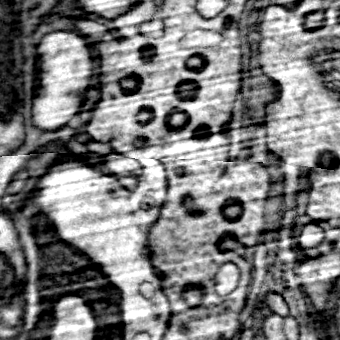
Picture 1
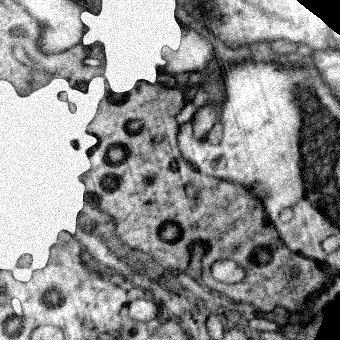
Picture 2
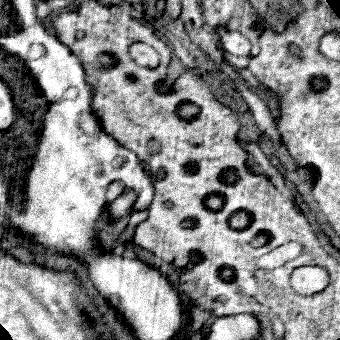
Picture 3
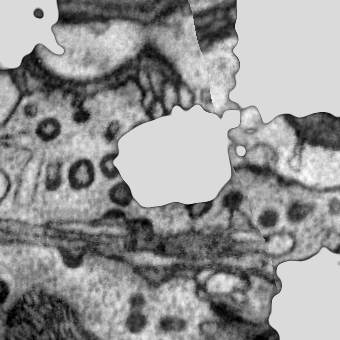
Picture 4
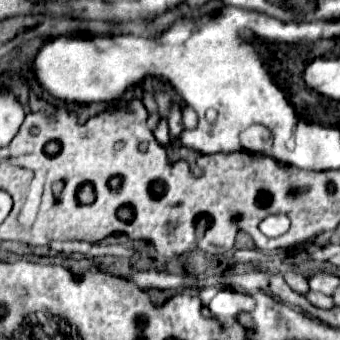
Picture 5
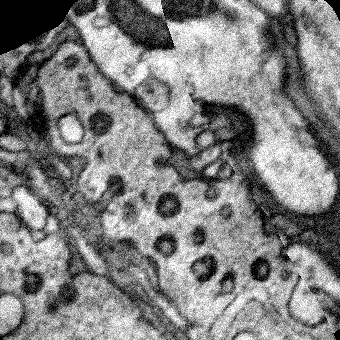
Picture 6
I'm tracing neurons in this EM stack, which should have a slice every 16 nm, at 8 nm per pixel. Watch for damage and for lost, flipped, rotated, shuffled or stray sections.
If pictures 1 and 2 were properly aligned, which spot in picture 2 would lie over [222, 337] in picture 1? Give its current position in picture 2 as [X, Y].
[275, 305]

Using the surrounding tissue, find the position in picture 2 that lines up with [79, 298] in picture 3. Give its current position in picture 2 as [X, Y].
[216, 21]

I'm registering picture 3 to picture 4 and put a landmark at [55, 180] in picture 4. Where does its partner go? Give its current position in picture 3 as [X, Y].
[262, 236]

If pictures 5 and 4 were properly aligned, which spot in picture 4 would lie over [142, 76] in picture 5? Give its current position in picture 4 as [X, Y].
[138, 57]

